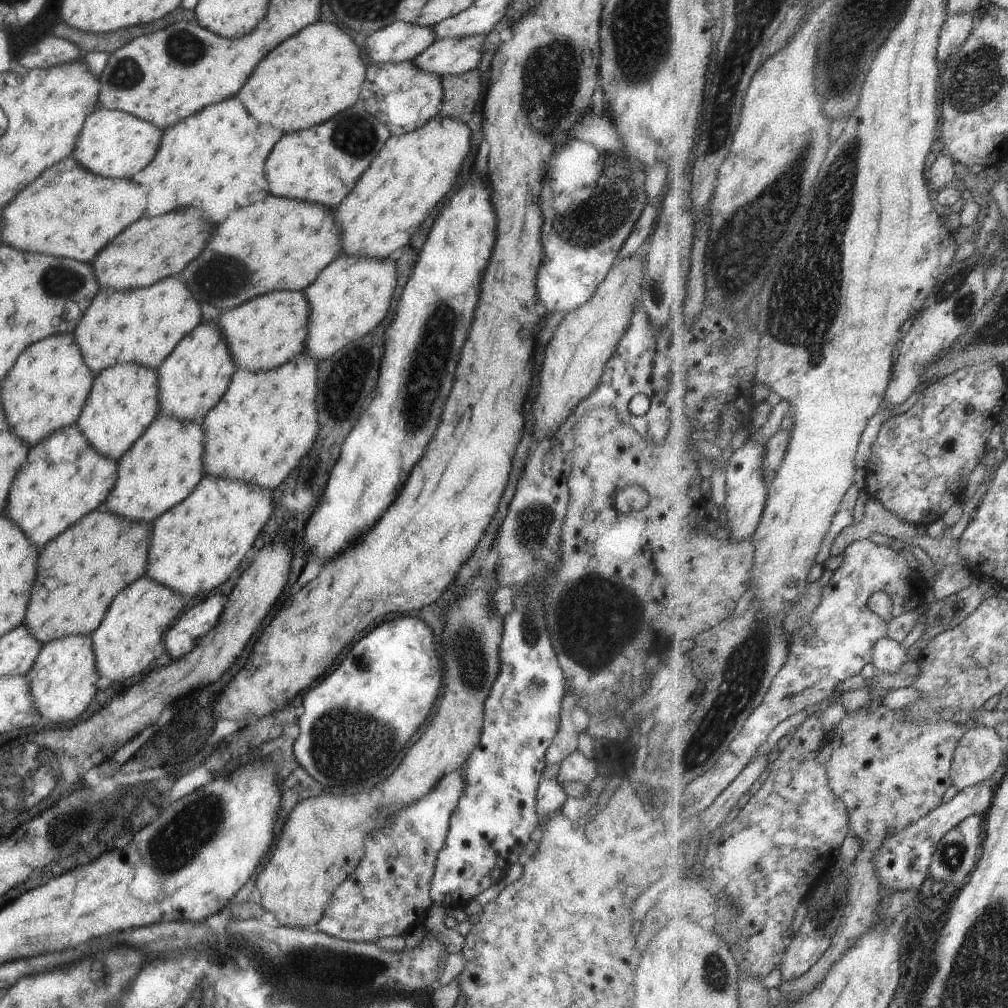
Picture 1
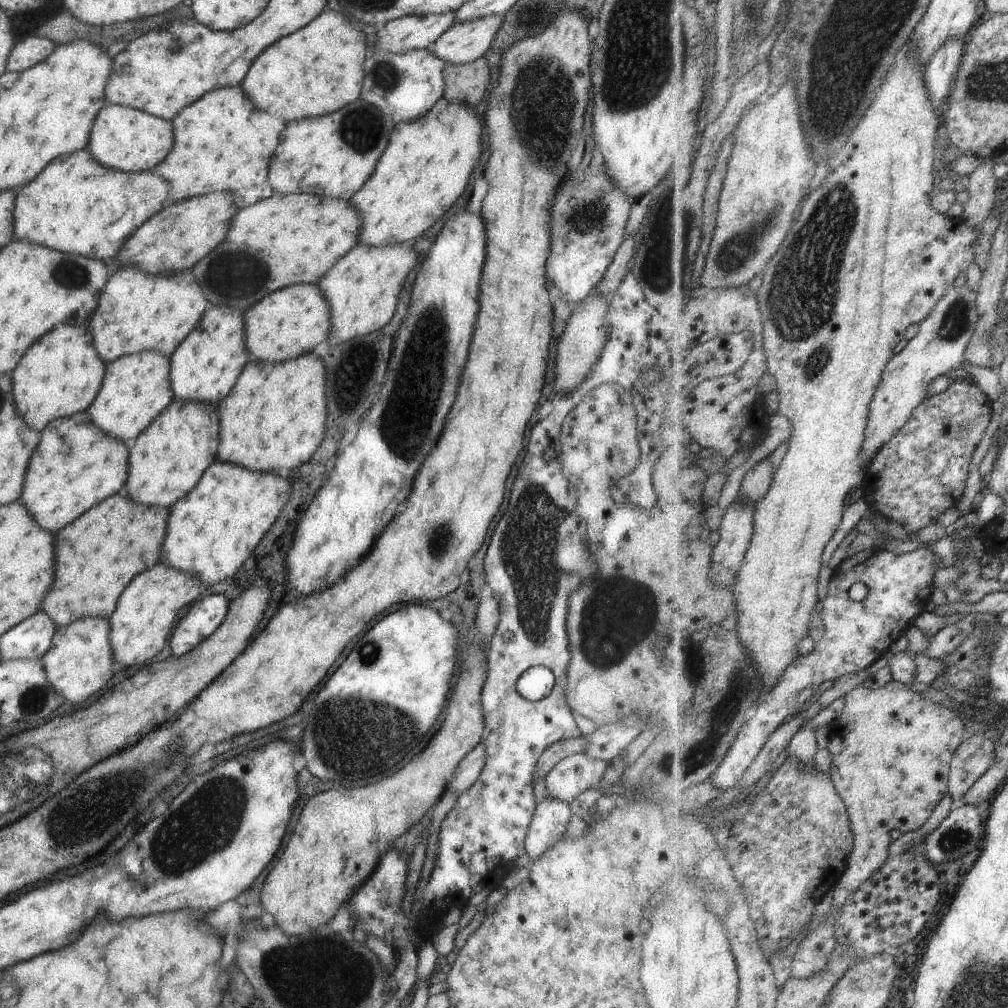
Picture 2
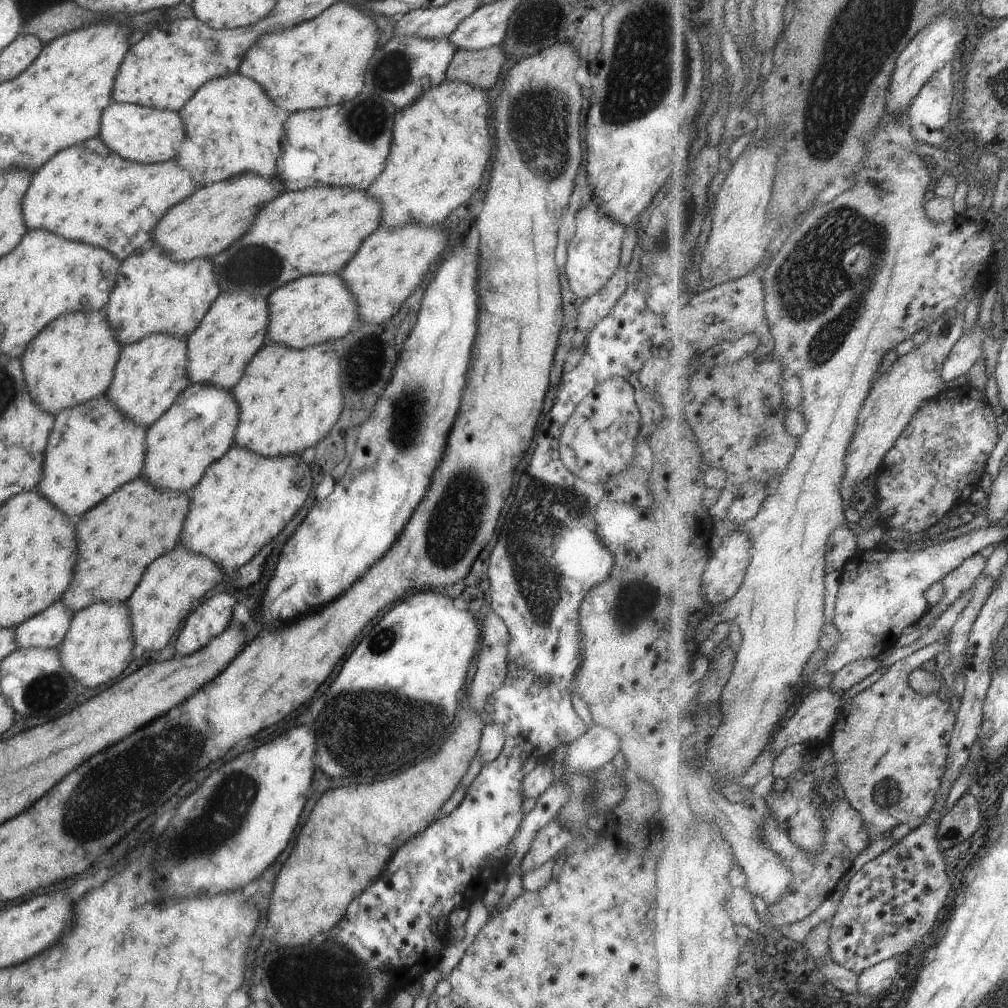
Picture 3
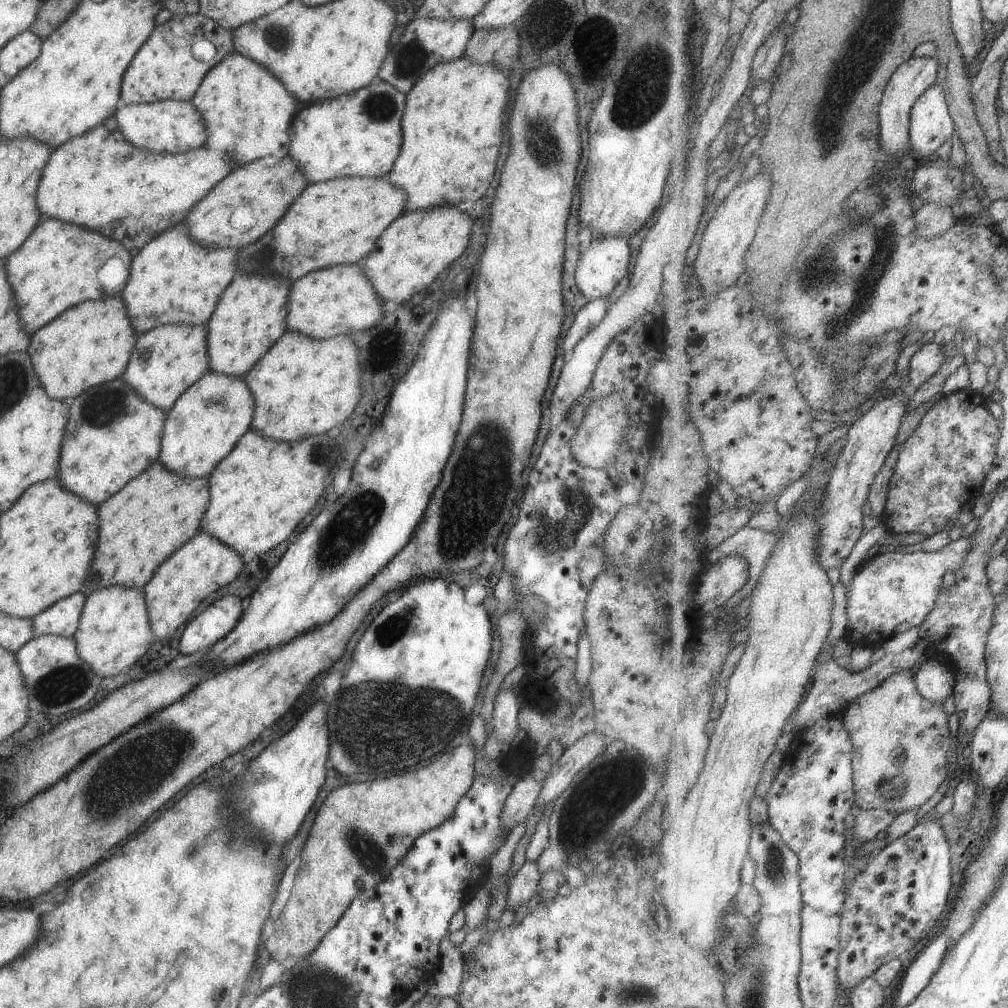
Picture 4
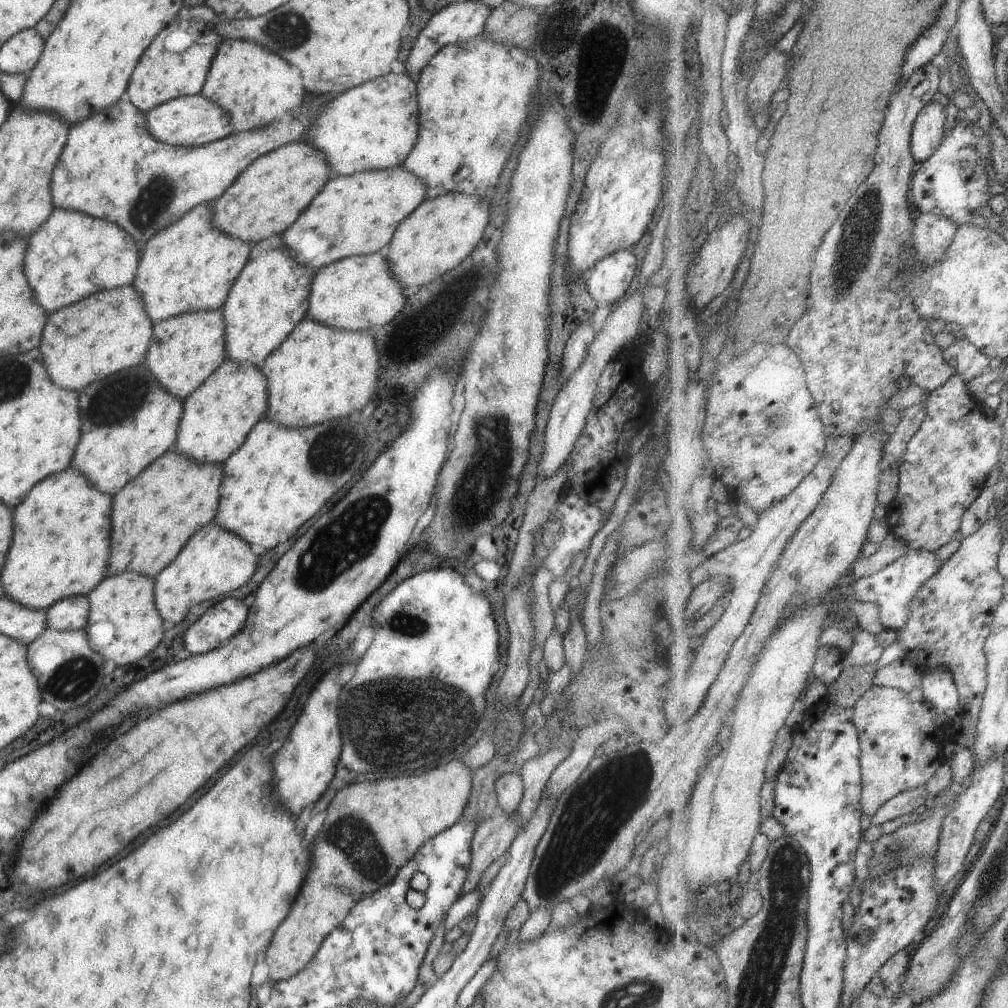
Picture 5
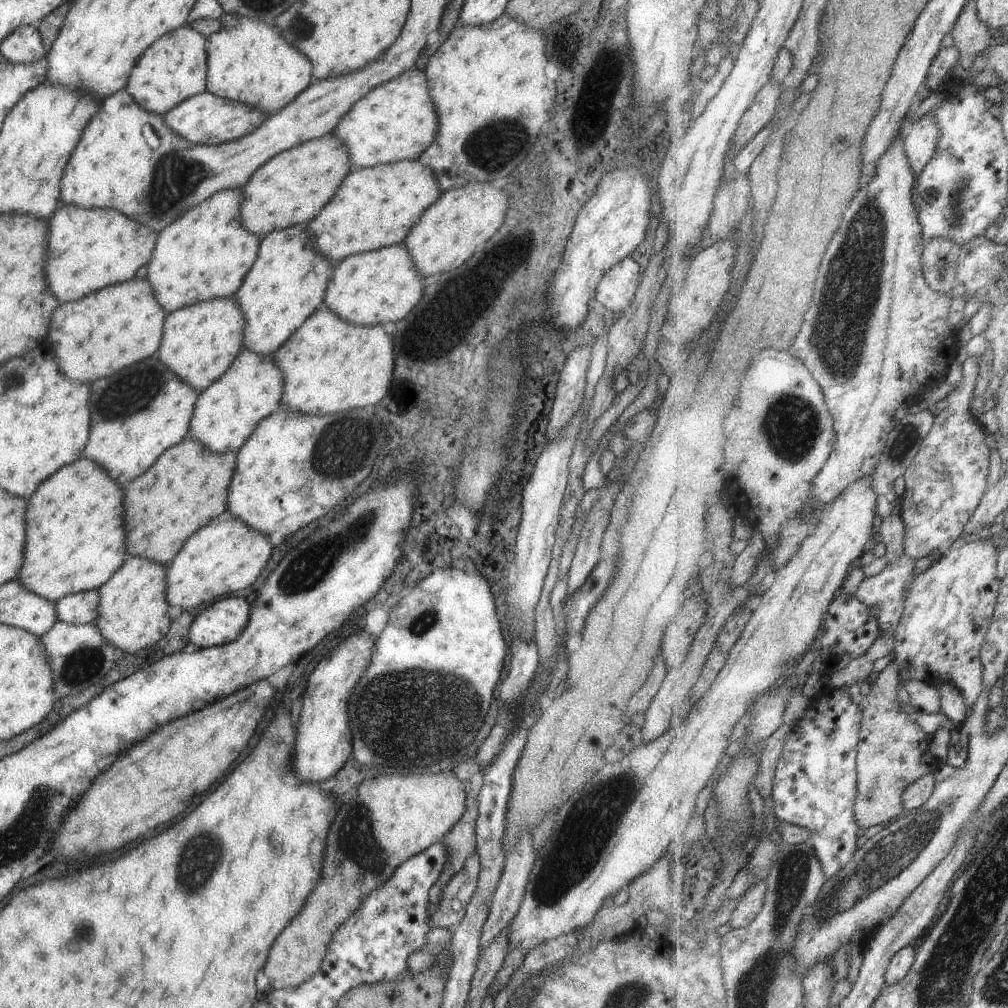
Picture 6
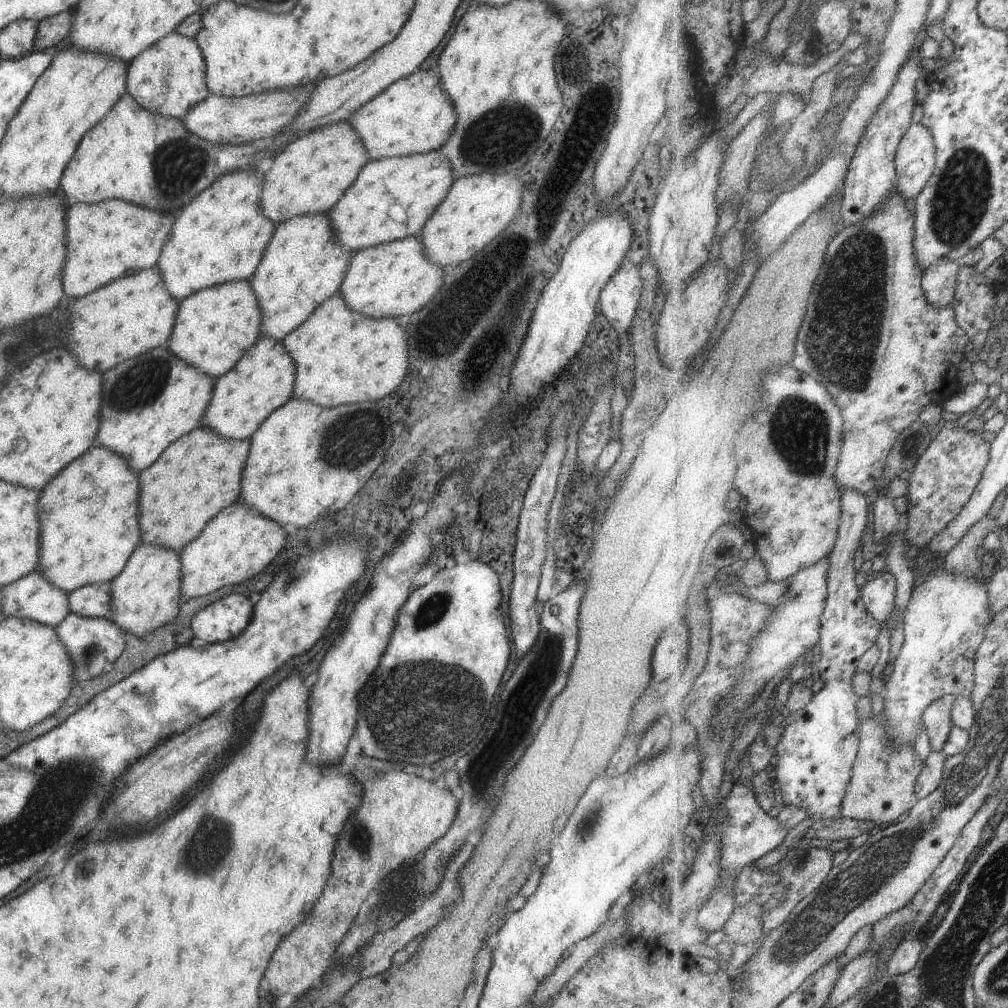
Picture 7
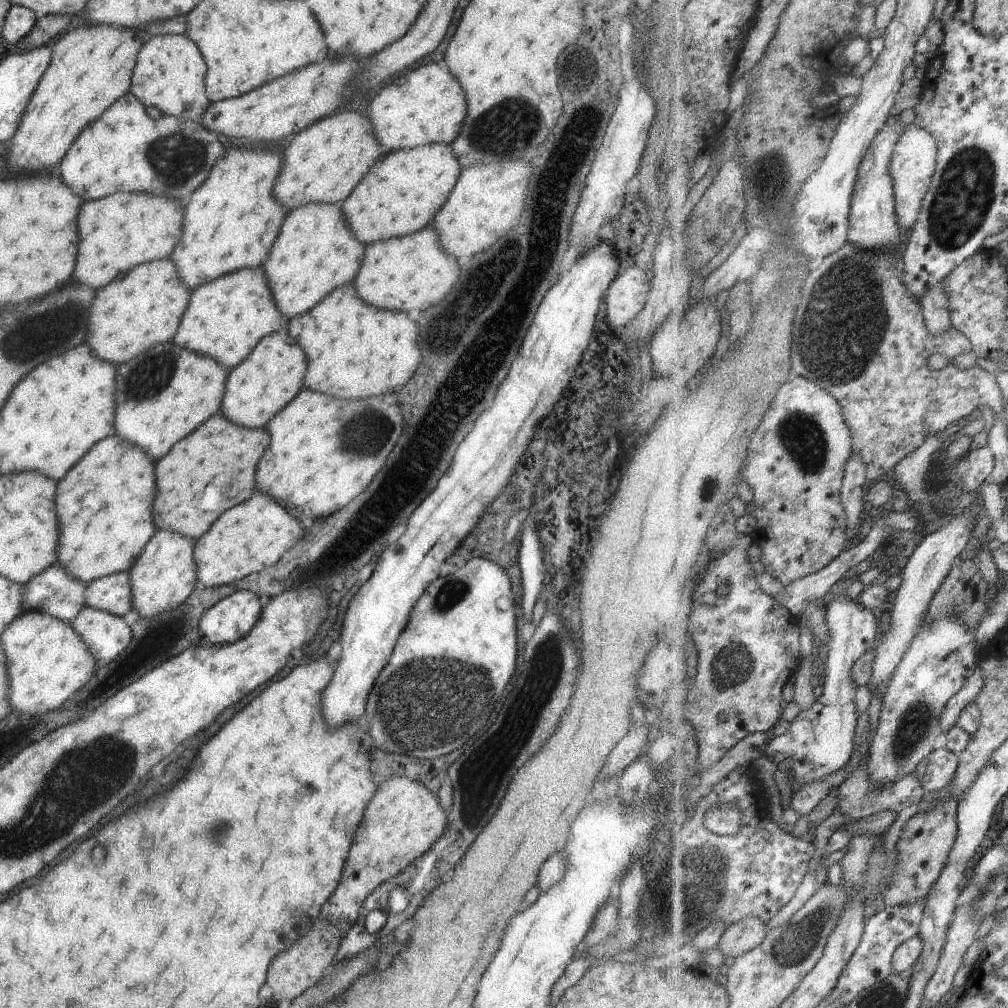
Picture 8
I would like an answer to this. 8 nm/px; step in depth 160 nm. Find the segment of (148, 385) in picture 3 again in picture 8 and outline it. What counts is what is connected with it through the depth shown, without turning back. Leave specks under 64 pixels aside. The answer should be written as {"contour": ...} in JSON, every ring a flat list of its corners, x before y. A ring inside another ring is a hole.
{"contour":[[244,268,215,278,192,290,171,341,193,354,207,356,227,370,233,369,263,336,283,331,285,320,271,300,263,270]]}

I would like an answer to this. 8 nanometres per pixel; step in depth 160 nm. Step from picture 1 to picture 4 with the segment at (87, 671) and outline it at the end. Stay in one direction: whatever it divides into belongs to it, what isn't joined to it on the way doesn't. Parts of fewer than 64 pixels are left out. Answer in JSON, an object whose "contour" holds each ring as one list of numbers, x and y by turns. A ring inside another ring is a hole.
{"contour":[[108,586,107,588,97,589,91,594,86,594,78,620,78,627,72,637,75,639,76,653,79,658,84,663,87,663,95,674,113,676,113,674,117,674,121,670,127,670,137,658,141,658,147,652,147,648,151,645,149,636,152,635,152,632,149,626,144,590,142,588]]}

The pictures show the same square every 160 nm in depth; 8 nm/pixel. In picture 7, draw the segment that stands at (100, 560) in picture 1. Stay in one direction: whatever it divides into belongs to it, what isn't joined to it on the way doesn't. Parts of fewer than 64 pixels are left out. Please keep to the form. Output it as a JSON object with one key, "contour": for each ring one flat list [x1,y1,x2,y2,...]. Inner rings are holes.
{"contour":[[202,426,176,438,163,454,139,472,139,532,141,542,180,551,221,508,239,498,241,470,249,452,249,438,219,438]]}

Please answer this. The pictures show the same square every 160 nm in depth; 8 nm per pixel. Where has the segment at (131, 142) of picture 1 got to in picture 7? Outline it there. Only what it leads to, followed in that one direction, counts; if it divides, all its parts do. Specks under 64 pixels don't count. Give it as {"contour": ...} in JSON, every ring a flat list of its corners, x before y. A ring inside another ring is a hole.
{"contour":[[318,79,293,90,271,90,244,97,218,97,209,94,181,116,181,122,190,135,211,144,239,145,247,142,260,142,281,132,287,122,299,112,303,102,309,100,313,86]]}

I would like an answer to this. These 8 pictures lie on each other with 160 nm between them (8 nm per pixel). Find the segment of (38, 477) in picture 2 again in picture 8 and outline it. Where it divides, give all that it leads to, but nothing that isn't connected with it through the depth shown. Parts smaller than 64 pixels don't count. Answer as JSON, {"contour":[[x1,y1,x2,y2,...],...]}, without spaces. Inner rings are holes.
{"contour":[[171,342,154,345,114,367,113,432,117,438,131,442,155,460,167,454,167,450,179,438,187,436,195,424,199,426,211,414,218,414,229,372,215,360,193,354]]}

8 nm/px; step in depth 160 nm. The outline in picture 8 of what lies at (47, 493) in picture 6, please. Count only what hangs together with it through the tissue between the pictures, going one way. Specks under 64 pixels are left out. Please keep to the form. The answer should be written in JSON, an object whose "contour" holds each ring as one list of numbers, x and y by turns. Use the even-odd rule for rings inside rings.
{"contour":[[108,435,95,442,55,484,55,520,57,520,57,544,55,562,65,568,67,574,83,584,117,572,129,571,131,564,153,534,151,502,155,498,155,480,151,456,143,454,131,442]]}

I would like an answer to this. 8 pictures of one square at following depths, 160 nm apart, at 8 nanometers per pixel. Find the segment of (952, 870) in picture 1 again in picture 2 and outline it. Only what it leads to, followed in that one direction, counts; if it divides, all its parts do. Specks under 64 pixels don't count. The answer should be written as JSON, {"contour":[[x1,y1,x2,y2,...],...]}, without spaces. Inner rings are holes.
{"contour":[[971,803,957,804,943,824,928,836,926,856,935,864,963,858,982,847,977,842,983,842,984,833,985,823,977,807]]}

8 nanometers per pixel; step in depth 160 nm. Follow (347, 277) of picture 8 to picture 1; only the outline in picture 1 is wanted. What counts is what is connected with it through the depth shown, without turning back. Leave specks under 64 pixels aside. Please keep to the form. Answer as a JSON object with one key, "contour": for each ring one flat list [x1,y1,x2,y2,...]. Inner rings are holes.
{"contour":[[200,321,181,337,156,368,159,413,179,418,179,421,201,420,205,412,211,410,227,390,235,368,228,346,222,334,219,334,219,328,211,322]]}

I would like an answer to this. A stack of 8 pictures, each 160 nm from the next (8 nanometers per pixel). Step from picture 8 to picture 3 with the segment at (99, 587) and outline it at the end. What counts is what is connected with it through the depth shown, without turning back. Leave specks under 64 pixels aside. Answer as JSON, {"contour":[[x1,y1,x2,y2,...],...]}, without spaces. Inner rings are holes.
{"contour":[[55,602,14,627,16,648,59,646,70,625,72,610]]}

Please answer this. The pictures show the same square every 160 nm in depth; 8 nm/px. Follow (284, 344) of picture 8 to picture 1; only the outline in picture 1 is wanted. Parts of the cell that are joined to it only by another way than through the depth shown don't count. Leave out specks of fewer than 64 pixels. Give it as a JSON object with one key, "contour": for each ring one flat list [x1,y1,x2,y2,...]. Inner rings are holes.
{"contour":[[158,413,116,462,119,476,105,500,109,512,129,520,149,522,151,518,157,518,161,512,183,500,201,480,201,456,203,430,195,422,177,422,175,417]]}

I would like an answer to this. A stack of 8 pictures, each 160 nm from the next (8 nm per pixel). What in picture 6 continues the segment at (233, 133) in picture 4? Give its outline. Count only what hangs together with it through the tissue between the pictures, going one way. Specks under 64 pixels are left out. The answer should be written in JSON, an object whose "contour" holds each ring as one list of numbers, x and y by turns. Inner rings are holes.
{"contour":[[225,14,219,16,219,32,205,38,205,91,212,96,251,106,265,116,282,110,297,94,313,82,311,64,293,46,287,46,275,26]]}

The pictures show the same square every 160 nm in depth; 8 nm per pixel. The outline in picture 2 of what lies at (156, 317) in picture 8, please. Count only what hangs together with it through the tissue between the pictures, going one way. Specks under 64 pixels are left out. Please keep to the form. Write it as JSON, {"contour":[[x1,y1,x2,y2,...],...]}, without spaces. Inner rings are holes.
{"contour":[[58,324,42,334,17,361,11,372,12,397,25,424,41,430,49,420,85,410,101,384,105,364,97,358,87,328]]}

